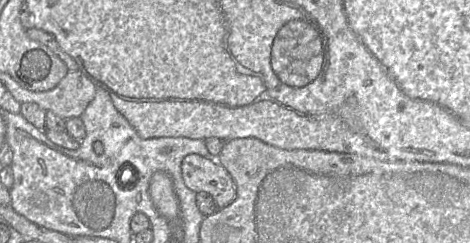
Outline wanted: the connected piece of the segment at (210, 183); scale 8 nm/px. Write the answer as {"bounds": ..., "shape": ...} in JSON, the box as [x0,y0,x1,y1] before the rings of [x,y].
{"bounds":[181,154,235,209],"shape":[[[188,154],[182,161],[181,170],[186,187],[196,193],[210,194],[218,209],[228,206],[235,199],[235,183],[216,159]]]}

